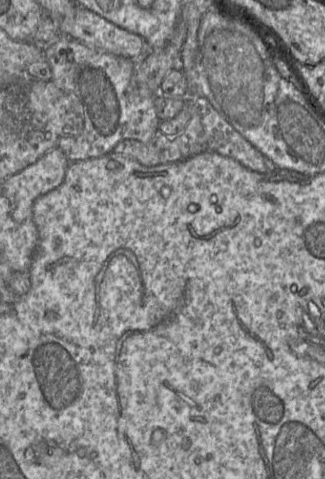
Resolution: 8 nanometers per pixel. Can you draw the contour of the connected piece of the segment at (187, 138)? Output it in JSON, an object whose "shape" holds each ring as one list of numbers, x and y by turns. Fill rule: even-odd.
{"shape":[[205,97,183,99,185,100,185,108,188,108,188,123,181,134,167,136,157,131,147,142,126,139,119,142,113,152,136,160,146,167,179,162,204,152,215,152,232,158,245,168,257,173,267,173,276,170,277,167,273,161,233,128]]}

